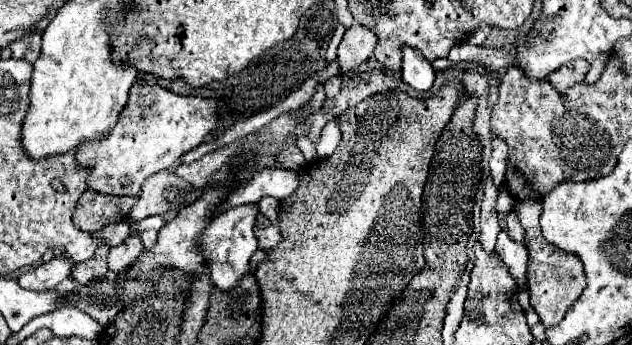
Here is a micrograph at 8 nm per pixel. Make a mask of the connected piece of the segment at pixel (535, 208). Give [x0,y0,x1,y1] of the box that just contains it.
[515,201,585,327]

